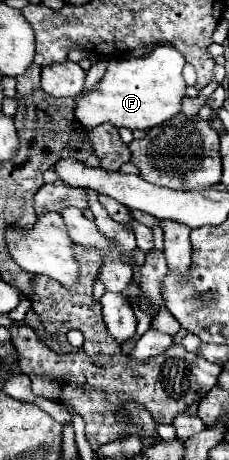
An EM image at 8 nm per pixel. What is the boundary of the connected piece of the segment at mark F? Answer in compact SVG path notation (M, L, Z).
M157 46L149 56L145 58L123 58L123 60L109 60L107 72L103 76L103 80L95 86L93 92L77 98L77 106L75 106L75 116L83 126L97 126L101 122L109 122L117 128L125 126L131 130L149 130L157 124L163 124L165 120L171 120L173 116L177 116L181 112L181 102L185 98L185 90L187 84L183 80L183 64L185 58L173 48L173 46Z

